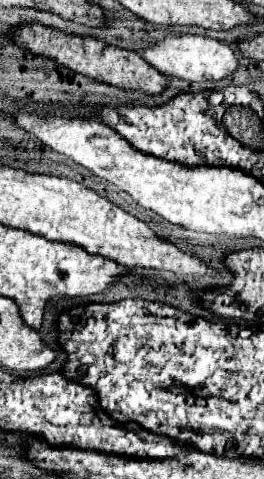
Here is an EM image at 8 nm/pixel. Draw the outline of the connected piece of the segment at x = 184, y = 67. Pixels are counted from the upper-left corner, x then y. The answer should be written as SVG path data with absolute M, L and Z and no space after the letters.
M167 36L163 42L155 46L147 46L139 52L139 56L155 66L159 72L175 78L183 78L189 82L205 82L205 80L221 80L239 70L239 60L235 50L219 40L203 38L203 36Z

